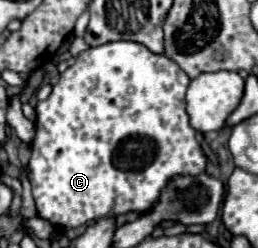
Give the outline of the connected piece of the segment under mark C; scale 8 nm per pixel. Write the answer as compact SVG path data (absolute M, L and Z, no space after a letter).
M109 42L109 44L101 44L95 48L87 48L85 52L81 52L75 58L75 64L69 66L59 82L53 86L51 94L47 100L37 102L37 136L31 142L31 160L29 160L29 168L31 168L31 186L33 186L33 198L37 204L37 214L45 220L49 220L55 226L63 226L63 228L77 228L83 226L91 220L99 220L105 216L117 216L117 214L125 214L125 212L145 212L149 210L149 206L153 206L153 202L157 202L157 194L161 192L161 188L165 186L165 182L177 174L201 174L205 172L205 154L201 152L201 146L195 140L195 130L189 126L189 118L185 112L185 92L189 86L189 78L187 74L165 54L153 54L149 52L145 46L137 44L137 42Z

